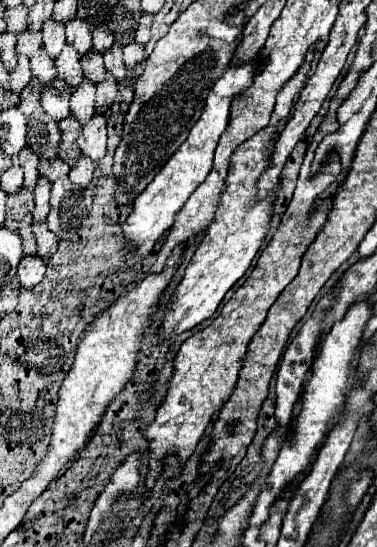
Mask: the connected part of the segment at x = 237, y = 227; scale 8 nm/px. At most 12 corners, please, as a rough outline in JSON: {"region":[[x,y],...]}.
{"region":[[316,46],[278,90],[270,124],[236,150],[216,216],[160,326],[172,338],[210,318],[246,274],[280,182],[258,198],[278,122]]}

